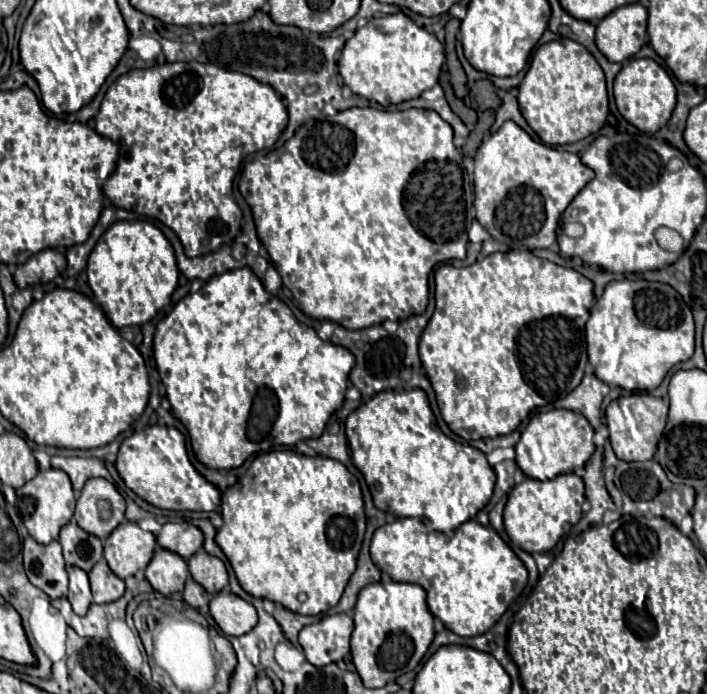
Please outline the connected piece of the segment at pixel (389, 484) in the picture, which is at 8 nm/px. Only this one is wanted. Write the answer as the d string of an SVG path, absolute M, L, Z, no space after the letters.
M422 389L376 393L372 399L348 415L346 437L352 451L352 461L364 475L374 505L396 517L414 517L420 519L428 529L452 535L462 523L470 521L492 497L496 473L486 461L486 455L476 447L456 443L438 429L428 397Z

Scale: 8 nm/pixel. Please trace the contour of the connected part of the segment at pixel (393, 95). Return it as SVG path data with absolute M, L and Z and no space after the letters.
M394 13L368 21L356 29L356 35L346 41L338 59L340 75L356 95L380 105L396 105L420 97L438 83L444 63L444 47L436 35L418 27L408 15Z

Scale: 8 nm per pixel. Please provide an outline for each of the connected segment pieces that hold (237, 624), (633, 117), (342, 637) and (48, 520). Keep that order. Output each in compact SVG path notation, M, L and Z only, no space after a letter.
M230 589L218 593L210 601L210 615L224 635L234 637L248 633L258 623L254 605L236 597L234 593L230 593Z
M634 57L622 65L620 73L614 79L614 99L620 115L628 123L644 133L656 133L668 123L676 107L676 87L670 75L656 61Z
M346 613L323 615L318 623L306 625L300 631L300 645L306 659L316 667L344 659L350 653L352 629L354 621Z
M48 469L48 471L38 471L38 475L28 481L20 491L16 489L18 497L18 511L22 515L22 521L28 529L28 533L38 541L38 543L50 543L58 539L60 529L72 519L74 515L76 495L72 489L72 483L68 481L68 475L62 469Z

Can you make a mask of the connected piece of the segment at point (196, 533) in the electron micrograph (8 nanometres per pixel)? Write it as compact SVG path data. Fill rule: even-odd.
M166 523L156 535L156 541L160 547L188 559L202 547L204 533L192 523Z

